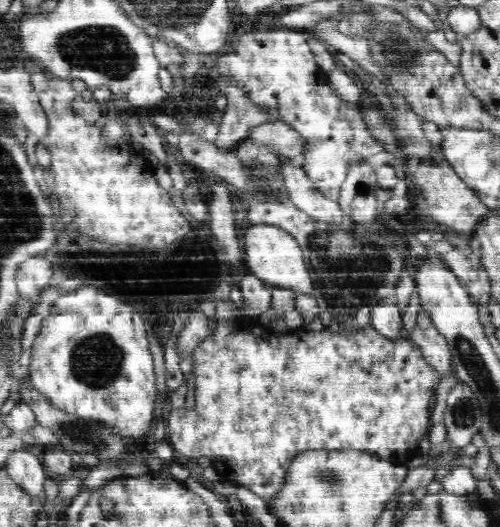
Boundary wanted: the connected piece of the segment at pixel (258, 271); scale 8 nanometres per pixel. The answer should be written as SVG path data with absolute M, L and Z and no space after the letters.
M255 225L245 231L243 239L245 239L244 264L247 265L253 276L273 285L273 287L313 293L314 289L311 289L313 282L309 279L310 274L304 265L304 258L301 255L302 249L299 249L298 241L293 237L293 234L285 233L275 225Z

